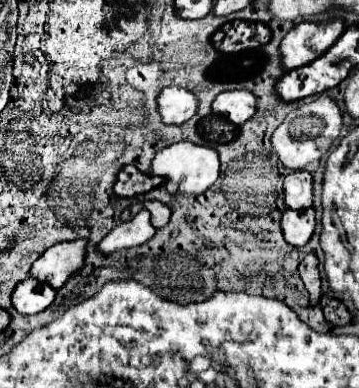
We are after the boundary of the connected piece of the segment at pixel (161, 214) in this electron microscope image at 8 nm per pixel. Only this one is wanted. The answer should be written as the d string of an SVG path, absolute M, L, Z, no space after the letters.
M151 201L151 225L153 225L155 229L165 227L167 221L169 221L169 217L171 217L171 209L169 209L165 203L161 203L161 201Z

